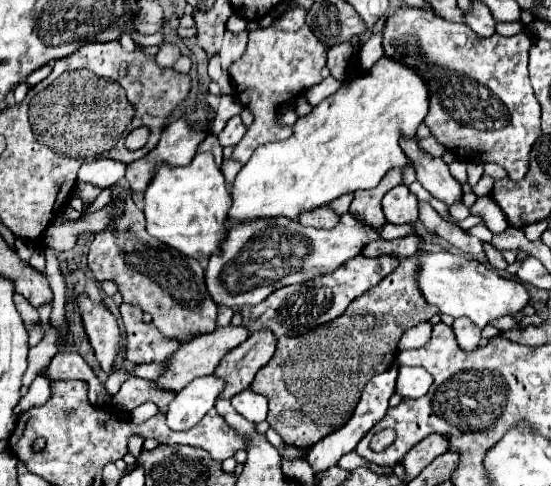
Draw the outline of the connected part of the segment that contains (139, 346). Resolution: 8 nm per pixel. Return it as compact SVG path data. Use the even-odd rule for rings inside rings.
M120 305L120 313L124 319L126 343L124 343L124 359L140 365L152 361L164 361L168 355L178 349L178 339L162 335L152 323L142 321L142 309L134 305Z

